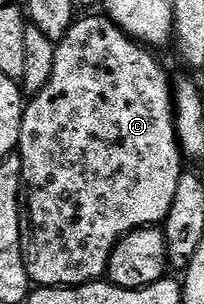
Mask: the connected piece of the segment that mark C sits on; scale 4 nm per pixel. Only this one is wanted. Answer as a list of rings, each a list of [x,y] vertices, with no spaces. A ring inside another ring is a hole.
[[[107,16],[101,18],[84,18],[72,23],[70,32],[66,32],[66,36],[61,42],[56,43],[56,55],[54,56],[54,72],[50,72],[50,80],[46,84],[46,88],[42,88],[42,92],[31,95],[30,101],[24,107],[24,119],[22,120],[22,132],[20,133],[20,145],[18,153],[22,160],[22,172],[20,173],[22,179],[22,210],[26,215],[26,221],[22,226],[22,237],[24,240],[24,260],[26,262],[26,272],[29,280],[37,287],[43,288],[45,286],[84,286],[87,282],[99,282],[107,275],[108,261],[114,252],[117,244],[124,239],[130,232],[141,230],[144,226],[159,227],[164,219],[168,217],[170,212],[170,204],[174,204],[174,192],[178,192],[178,180],[180,175],[185,173],[186,166],[184,166],[185,159],[182,157],[180,143],[176,137],[176,116],[174,113],[174,98],[170,93],[170,82],[168,86],[168,74],[160,66],[132,66],[132,46],[134,47],[133,39],[125,34],[121,26],[116,26],[112,23],[112,19]]]

